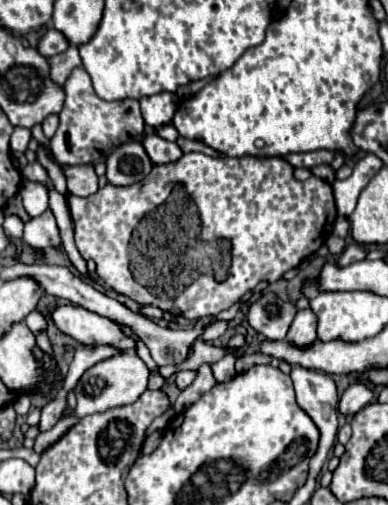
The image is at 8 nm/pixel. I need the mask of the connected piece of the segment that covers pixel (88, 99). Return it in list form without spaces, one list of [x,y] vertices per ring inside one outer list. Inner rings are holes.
[[[77,67],[67,83],[65,89],[65,105],[59,113],[59,129],[55,137],[51,139],[51,151],[55,159],[63,165],[87,165],[103,161],[105,155],[109,155],[111,149],[125,141],[141,139],[143,137],[143,117],[139,111],[139,101],[135,99],[123,99],[123,101],[103,101],[95,95],[95,89],[91,85],[91,77],[83,67]]]

